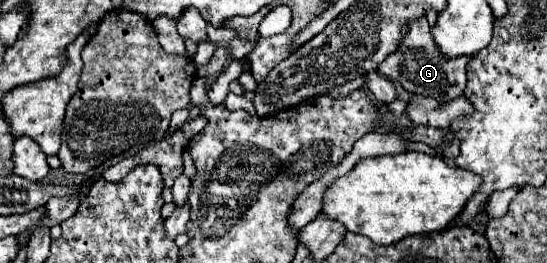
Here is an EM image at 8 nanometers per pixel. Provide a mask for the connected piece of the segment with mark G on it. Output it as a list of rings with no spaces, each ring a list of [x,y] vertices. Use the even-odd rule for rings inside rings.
[[[422,17],[422,21],[414,21],[414,25],[410,27],[410,33],[404,37],[398,51],[394,51],[378,67],[378,73],[388,77],[394,83],[400,83],[410,93],[416,93],[422,97],[434,97],[438,101],[450,101],[450,97],[460,97],[464,91],[466,65],[470,63],[470,59],[472,59],[472,55],[448,59],[434,43],[432,33],[430,33],[430,25],[428,25],[426,17]]]

